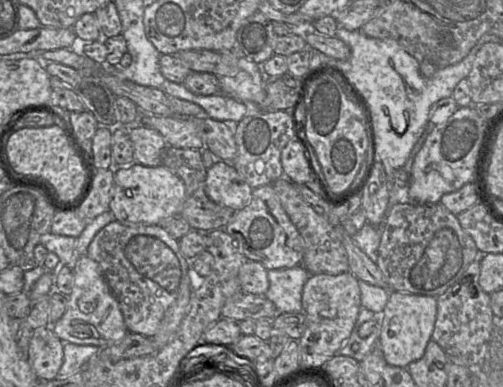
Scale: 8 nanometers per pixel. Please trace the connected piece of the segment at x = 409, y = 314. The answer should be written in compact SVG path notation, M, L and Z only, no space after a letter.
M390 291L379 336L385 361L392 366L407 368L411 362L419 360L432 339L436 316L437 297Z

